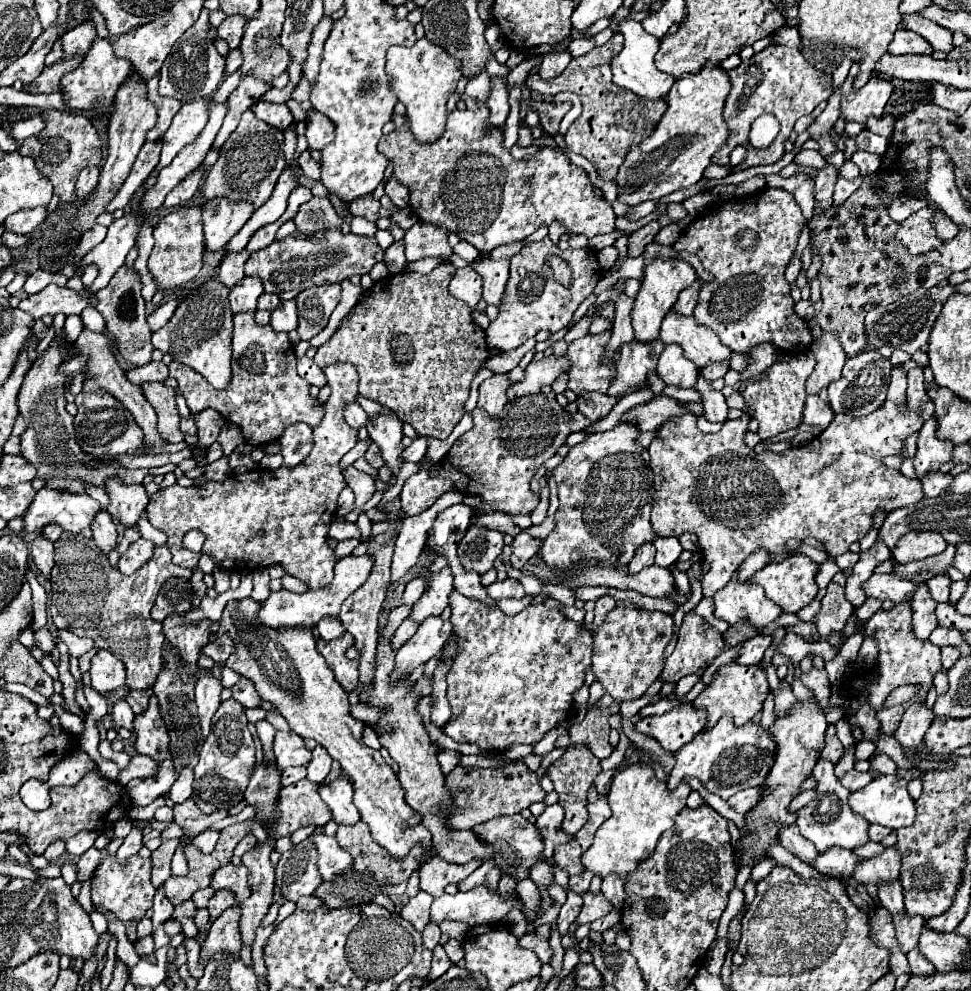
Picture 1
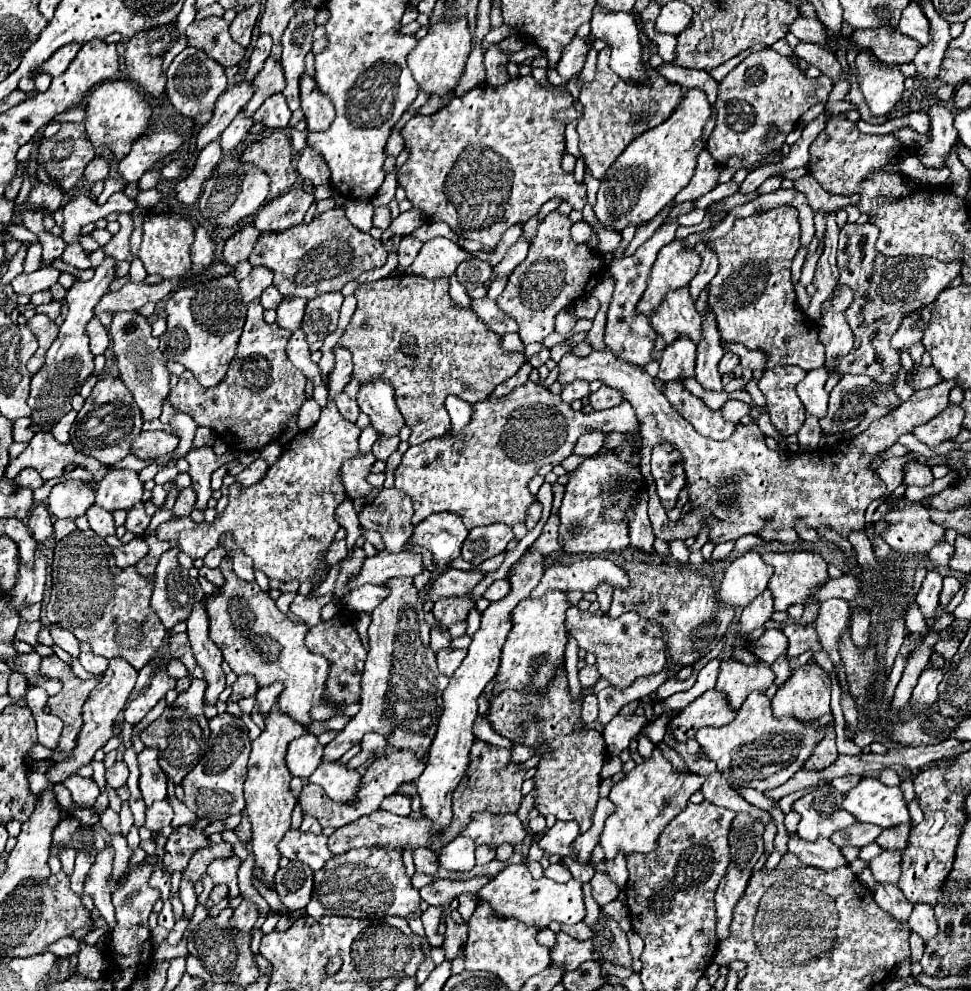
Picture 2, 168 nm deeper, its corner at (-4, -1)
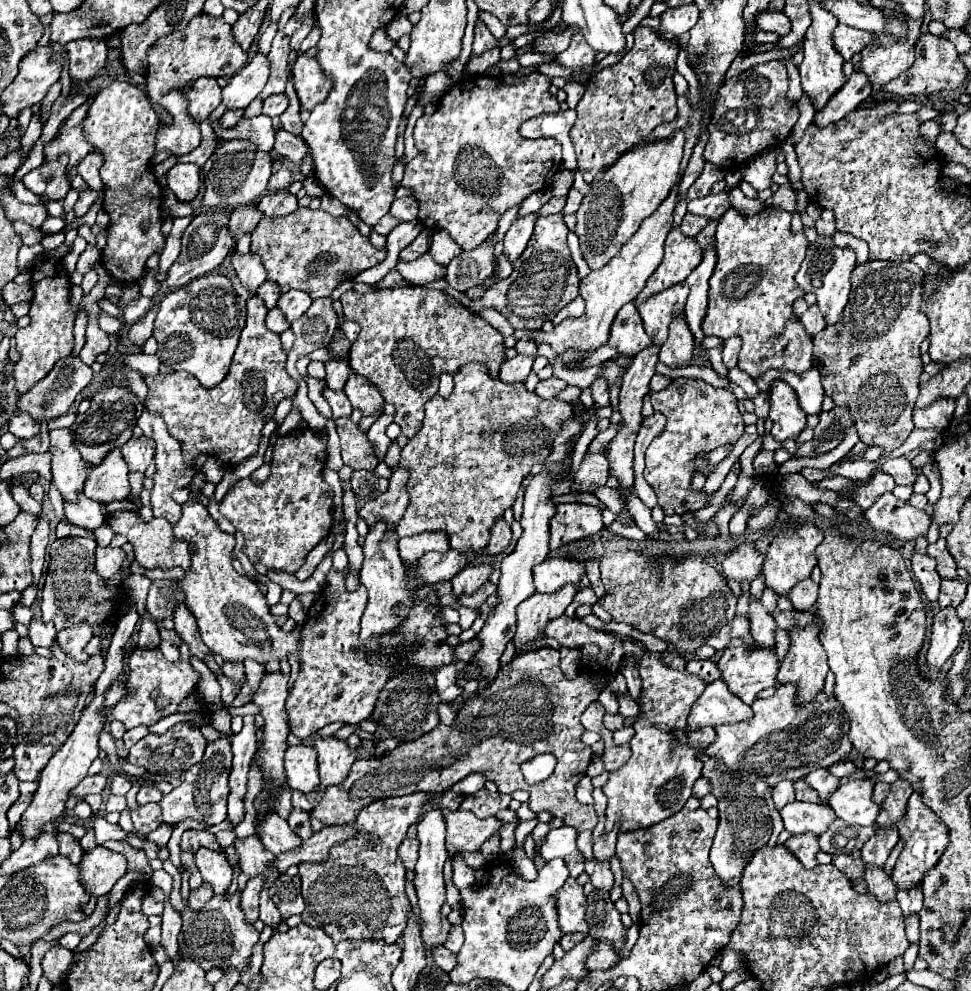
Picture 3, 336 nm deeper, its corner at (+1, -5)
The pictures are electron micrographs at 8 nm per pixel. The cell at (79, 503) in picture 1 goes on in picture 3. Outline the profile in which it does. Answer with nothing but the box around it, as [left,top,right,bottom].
[49,429,87,501]

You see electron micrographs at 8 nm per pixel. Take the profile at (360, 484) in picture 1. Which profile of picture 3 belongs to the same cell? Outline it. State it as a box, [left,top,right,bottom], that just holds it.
[335,417,379,471]

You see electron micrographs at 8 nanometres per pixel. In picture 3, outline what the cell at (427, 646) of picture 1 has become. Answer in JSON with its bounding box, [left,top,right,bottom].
[451,563,493,597]

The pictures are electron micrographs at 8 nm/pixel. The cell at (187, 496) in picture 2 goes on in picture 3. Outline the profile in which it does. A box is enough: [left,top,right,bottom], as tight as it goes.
[107,509,189,571]

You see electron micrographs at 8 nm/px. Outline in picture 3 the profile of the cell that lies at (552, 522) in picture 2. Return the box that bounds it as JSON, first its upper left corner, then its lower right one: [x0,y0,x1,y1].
[551,503,603,549]

